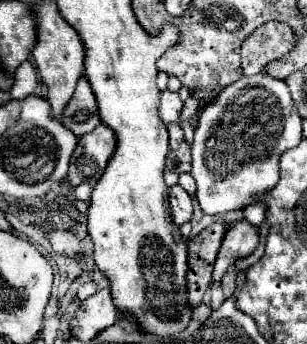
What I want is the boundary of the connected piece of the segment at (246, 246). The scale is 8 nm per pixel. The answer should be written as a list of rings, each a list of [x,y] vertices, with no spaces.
[[[246,220],[230,222],[228,232],[224,232],[224,240],[220,244],[220,252],[214,262],[214,280],[222,280],[228,266],[234,264],[238,258],[250,256],[258,246],[258,228],[252,228]]]

